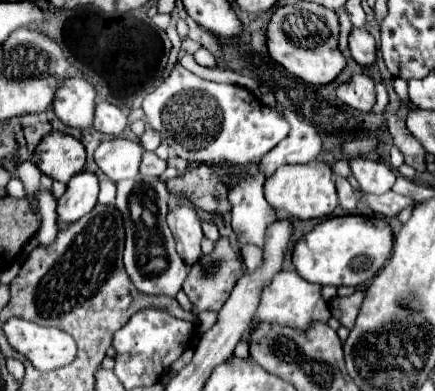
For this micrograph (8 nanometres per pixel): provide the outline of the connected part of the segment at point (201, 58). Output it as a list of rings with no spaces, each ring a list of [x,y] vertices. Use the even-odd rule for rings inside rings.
[[[199,48],[195,52],[195,62],[201,64],[201,66],[207,66],[207,68],[215,68],[217,66],[217,58],[207,48]]]

